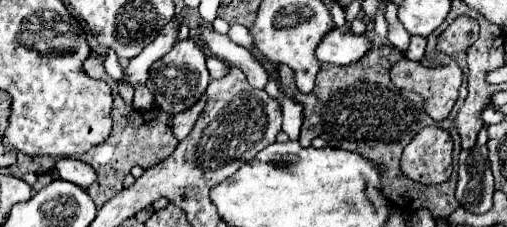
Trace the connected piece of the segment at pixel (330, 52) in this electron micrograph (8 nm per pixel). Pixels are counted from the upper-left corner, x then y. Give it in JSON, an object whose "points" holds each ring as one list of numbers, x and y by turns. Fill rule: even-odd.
{"points":[[350,26,332,28,316,46,316,58,320,62,330,62,338,66,352,64,360,60,370,48,370,40,366,36,350,34]]}

